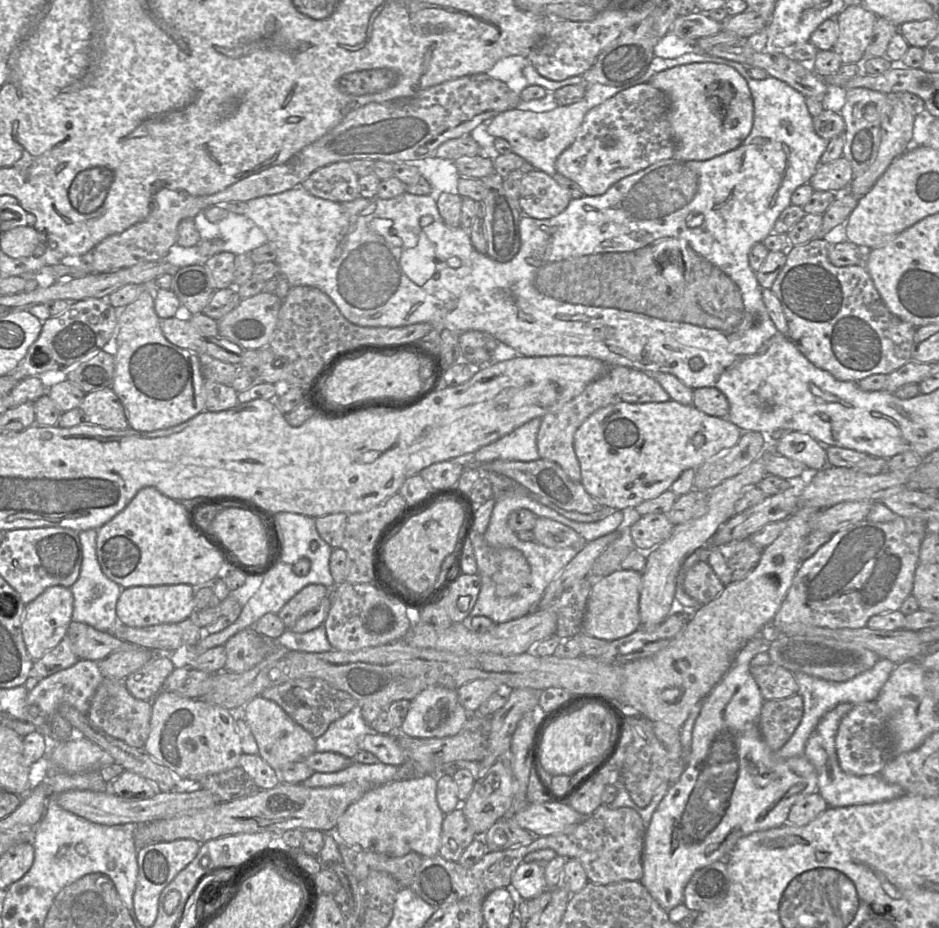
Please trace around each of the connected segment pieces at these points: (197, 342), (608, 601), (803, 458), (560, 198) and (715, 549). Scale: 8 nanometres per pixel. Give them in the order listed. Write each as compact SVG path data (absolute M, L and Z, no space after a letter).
M175 316L160 319L164 336L174 345L197 354L205 353L206 339L189 320L179 320Z
M623 569L595 579L588 599L582 631L591 637L610 642L640 629L639 599L641 582L642 573Z
M788 431L775 443L775 452L803 463L809 472L827 466L826 447L806 433Z
M527 167L521 181L519 208L524 216L549 219L563 212L571 201L566 189L547 173Z
M749 538L707 547L707 561L721 582L728 586L744 579L758 564L762 548Z

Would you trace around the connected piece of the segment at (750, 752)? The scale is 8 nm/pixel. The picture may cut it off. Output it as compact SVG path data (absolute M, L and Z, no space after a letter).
M754 637L749 640L736 655L728 672L705 697L693 727L685 768L679 779L669 787L647 827L640 882L666 912L683 903L684 888L695 871L726 860L741 838L783 826L788 822L792 805L818 789L817 771L805 755L782 759L769 748L761 735L759 720L765 700L750 672L750 662L755 655L767 652L767 649L764 639Z

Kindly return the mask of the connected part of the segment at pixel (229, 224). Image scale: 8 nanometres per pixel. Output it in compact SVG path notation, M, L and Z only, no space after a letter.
M203 209L192 219L202 240L221 239L224 242L223 252L231 252L235 256L250 253L267 242L267 237L261 228L245 215L228 212L218 223L211 223L206 218L205 209Z

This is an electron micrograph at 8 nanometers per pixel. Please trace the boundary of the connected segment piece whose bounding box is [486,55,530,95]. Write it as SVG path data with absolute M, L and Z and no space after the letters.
M512 55L500 59L486 73L493 78L505 82L518 95L529 85L522 70L530 65L526 56Z

